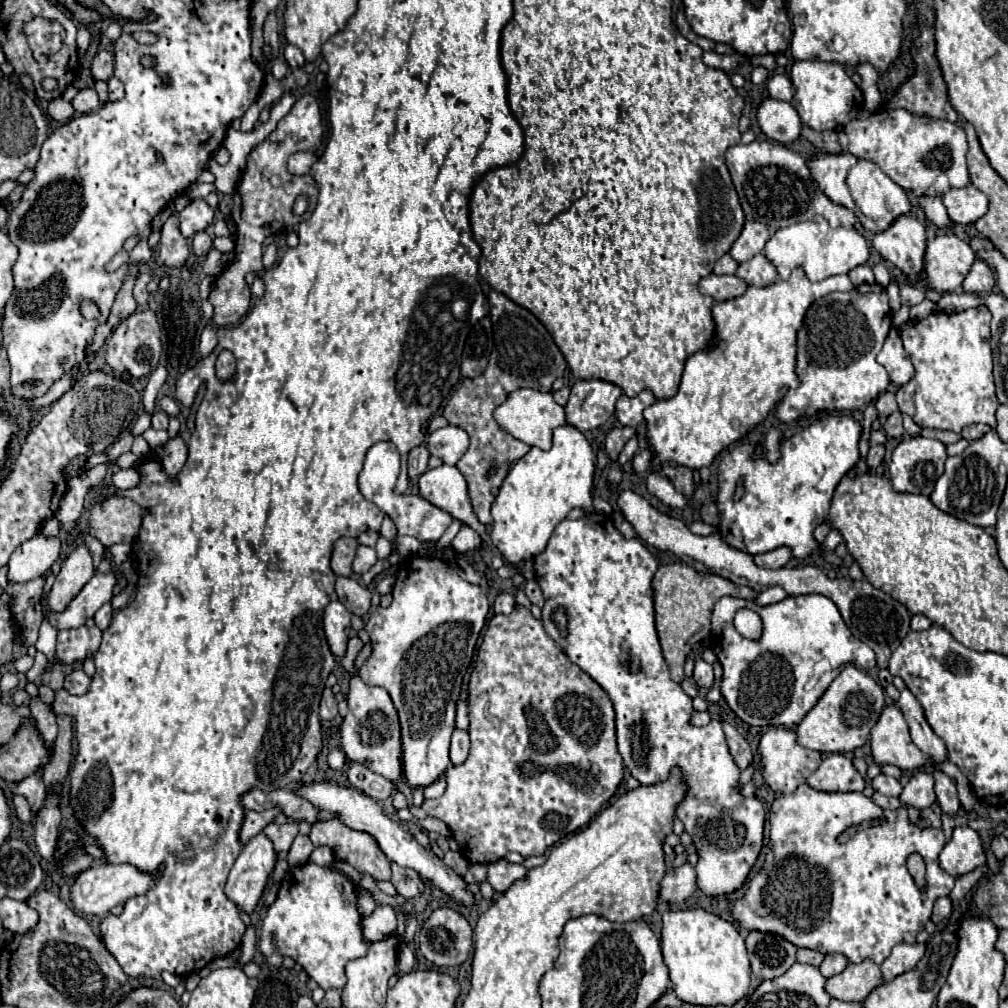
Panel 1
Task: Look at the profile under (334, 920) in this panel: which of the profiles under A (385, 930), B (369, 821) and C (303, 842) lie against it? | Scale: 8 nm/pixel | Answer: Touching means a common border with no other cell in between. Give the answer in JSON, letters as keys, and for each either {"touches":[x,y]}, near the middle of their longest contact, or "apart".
{"A":{"touches":[363,931]},"B":"apart","C":{"touches":[299,863]}}

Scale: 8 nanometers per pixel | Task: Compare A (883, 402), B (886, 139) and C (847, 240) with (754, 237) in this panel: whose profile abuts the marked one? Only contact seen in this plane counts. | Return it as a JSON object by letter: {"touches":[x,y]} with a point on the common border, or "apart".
{"A":"apart","B":"apart","C":{"touches":[766,242]}}

